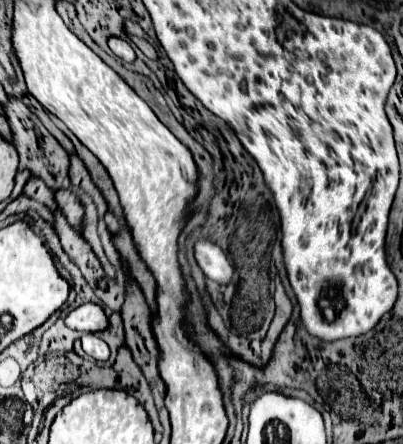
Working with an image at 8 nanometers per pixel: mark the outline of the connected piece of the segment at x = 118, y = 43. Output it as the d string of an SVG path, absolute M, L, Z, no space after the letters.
M110 37L110 39L108 39L108 47L112 49L112 53L114 53L116 57L120 57L120 59L126 61L126 63L132 63L132 61L136 59L134 49L130 47L130 43L124 41L124 39L120 39L120 37Z

